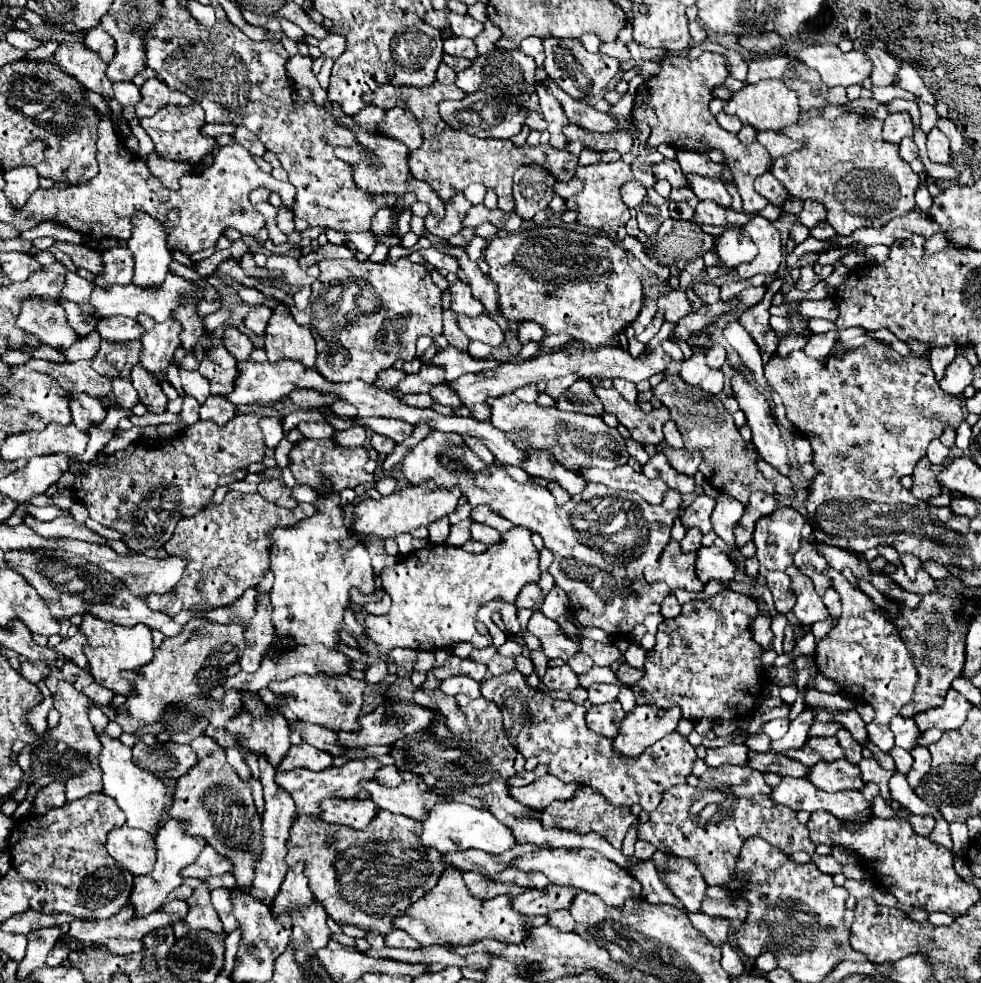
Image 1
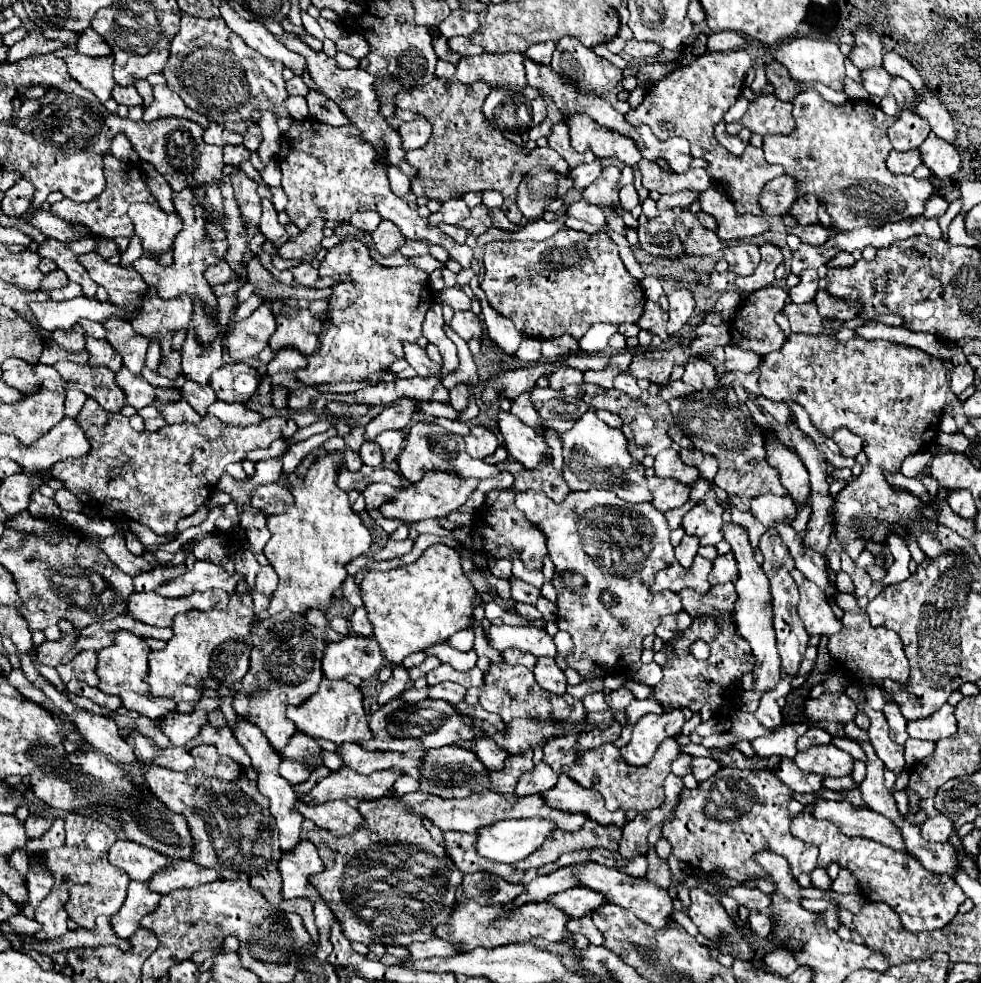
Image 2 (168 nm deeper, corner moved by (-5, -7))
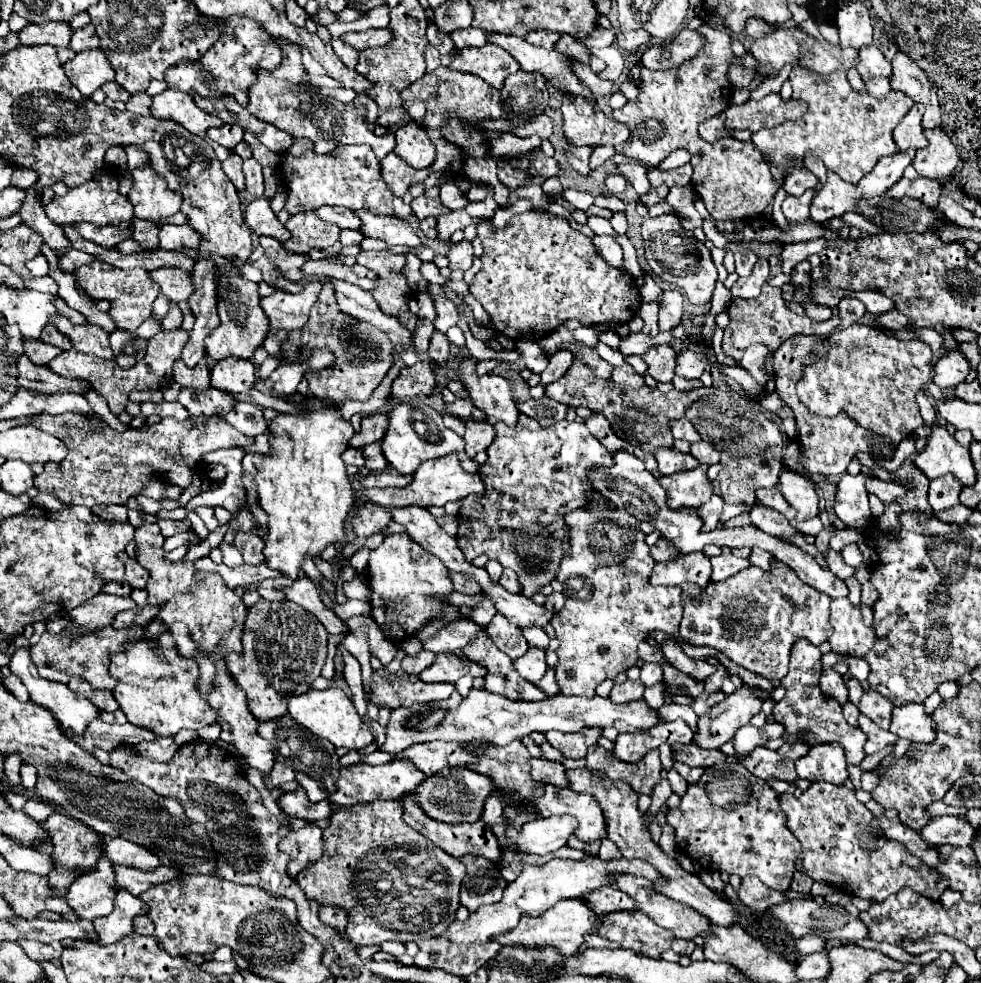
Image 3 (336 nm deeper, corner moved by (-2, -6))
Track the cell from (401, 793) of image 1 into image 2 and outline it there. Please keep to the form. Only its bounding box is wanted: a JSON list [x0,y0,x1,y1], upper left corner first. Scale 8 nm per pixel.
[403,791,587,833]

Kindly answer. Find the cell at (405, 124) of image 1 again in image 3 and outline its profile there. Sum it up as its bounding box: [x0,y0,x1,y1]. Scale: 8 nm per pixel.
[394,120,434,168]

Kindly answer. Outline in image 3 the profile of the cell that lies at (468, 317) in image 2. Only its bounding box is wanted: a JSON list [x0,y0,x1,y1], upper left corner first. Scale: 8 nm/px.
[434,298,460,334]

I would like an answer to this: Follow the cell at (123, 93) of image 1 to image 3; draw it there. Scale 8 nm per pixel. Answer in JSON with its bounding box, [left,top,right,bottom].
[102,82,130,102]

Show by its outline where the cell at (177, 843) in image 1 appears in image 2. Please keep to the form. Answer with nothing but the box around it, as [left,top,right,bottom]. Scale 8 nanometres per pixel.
[111,883,159,939]

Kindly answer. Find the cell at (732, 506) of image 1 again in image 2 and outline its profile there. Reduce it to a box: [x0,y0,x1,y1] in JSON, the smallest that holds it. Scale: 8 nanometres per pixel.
[723,523,781,693]

